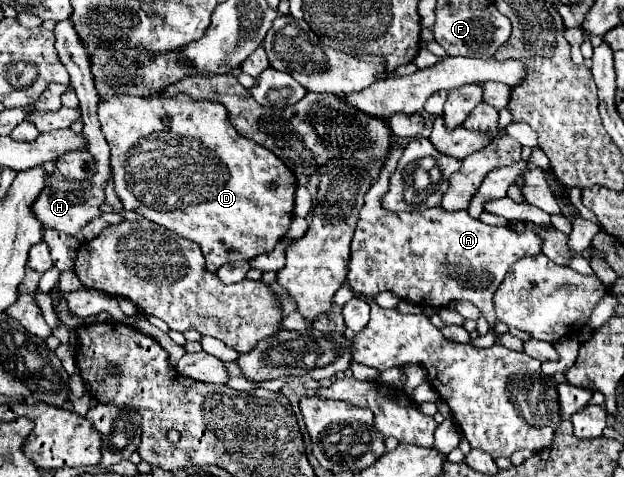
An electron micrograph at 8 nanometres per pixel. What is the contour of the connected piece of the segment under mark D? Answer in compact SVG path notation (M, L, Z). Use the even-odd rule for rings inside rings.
M118 94L116 98L110 100L100 100L98 104L98 120L102 124L104 136L110 144L110 162L112 162L112 172L114 172L114 192L120 198L124 210L138 212L142 218L148 218L184 238L190 238L192 242L200 244L204 258L206 258L206 270L216 272L222 264L232 262L232 260L252 260L260 254L272 252L276 242L286 234L292 218L294 218L294 192L296 192L296 176L286 168L286 164L276 158L270 150L264 146L240 136L236 128L228 120L228 112L222 104L216 102L192 102L188 96L180 94L176 98L162 98L162 96L152 96L152 98L138 98L130 94Z

